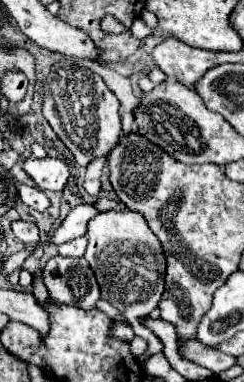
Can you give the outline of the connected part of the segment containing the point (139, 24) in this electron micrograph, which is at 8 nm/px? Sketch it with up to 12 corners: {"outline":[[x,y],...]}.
{"outline":[[141,19],[133,21],[131,33],[145,39],[153,29]]}

